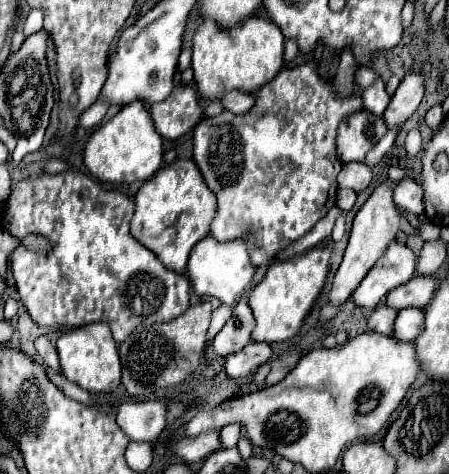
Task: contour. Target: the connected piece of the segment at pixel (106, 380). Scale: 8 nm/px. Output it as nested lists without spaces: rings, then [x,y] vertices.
[[[105,322],[73,328],[59,336],[57,352],[65,376],[89,392],[113,392],[121,382],[121,360],[117,342]]]

